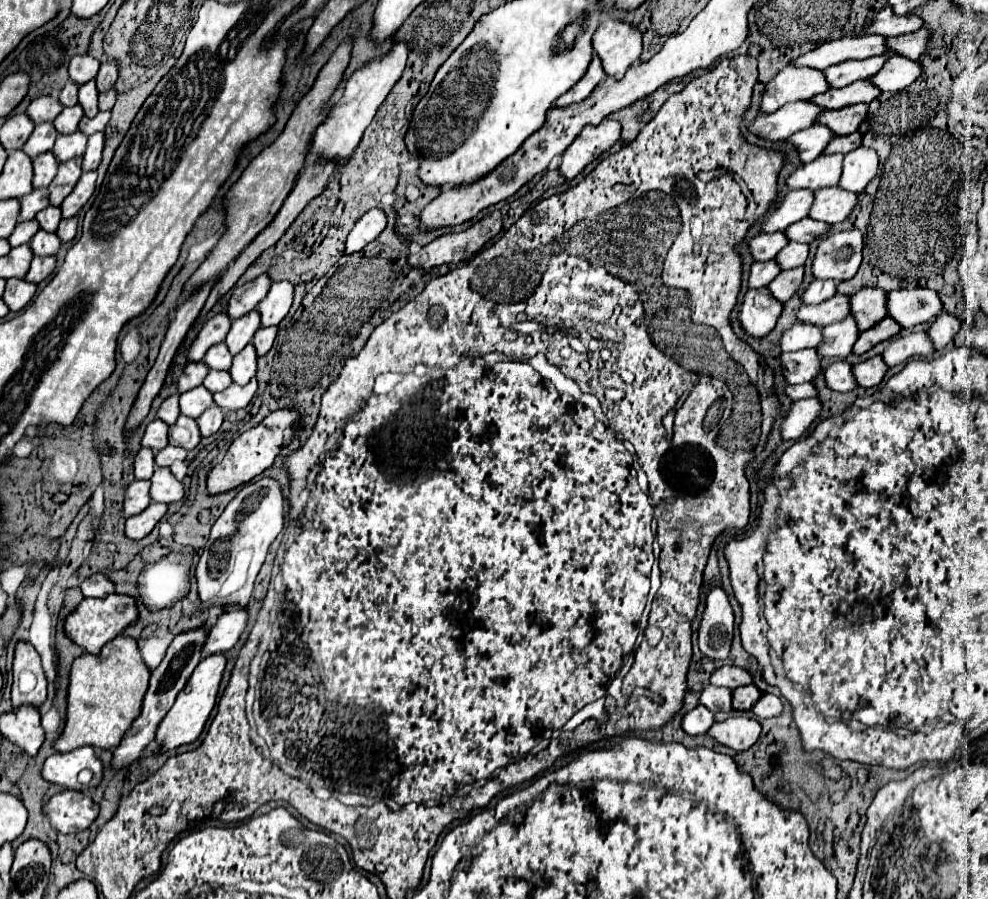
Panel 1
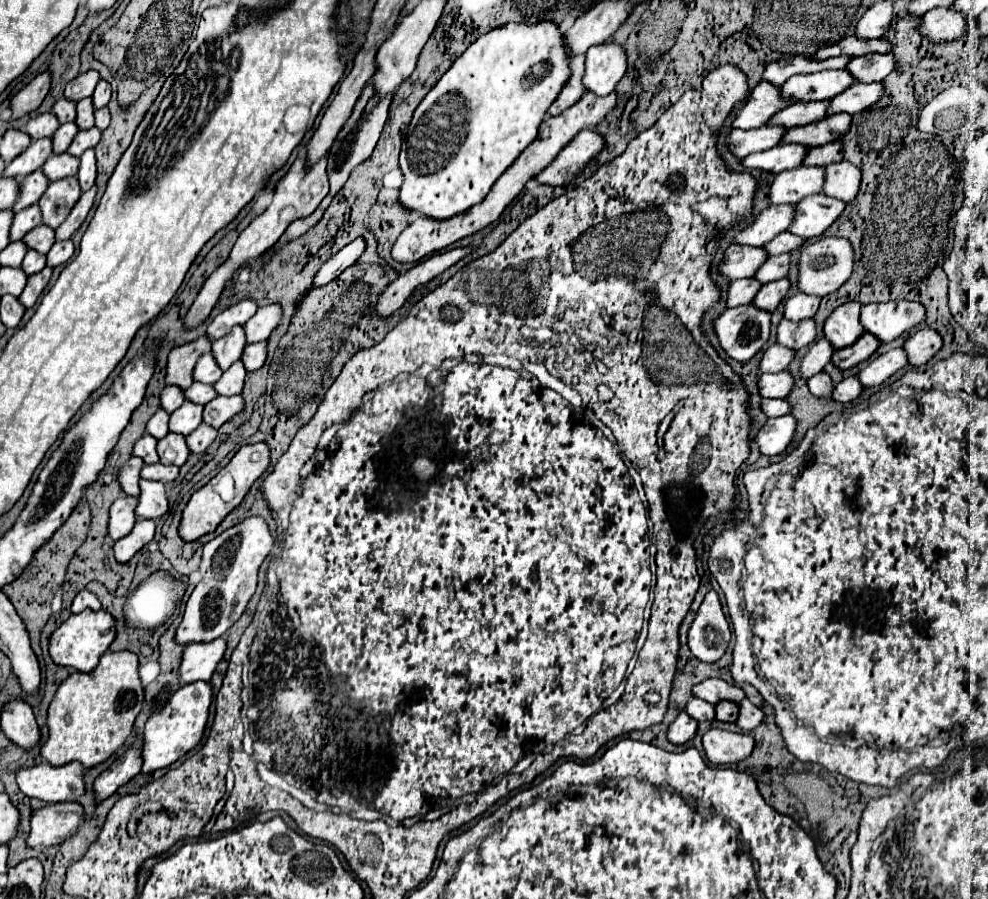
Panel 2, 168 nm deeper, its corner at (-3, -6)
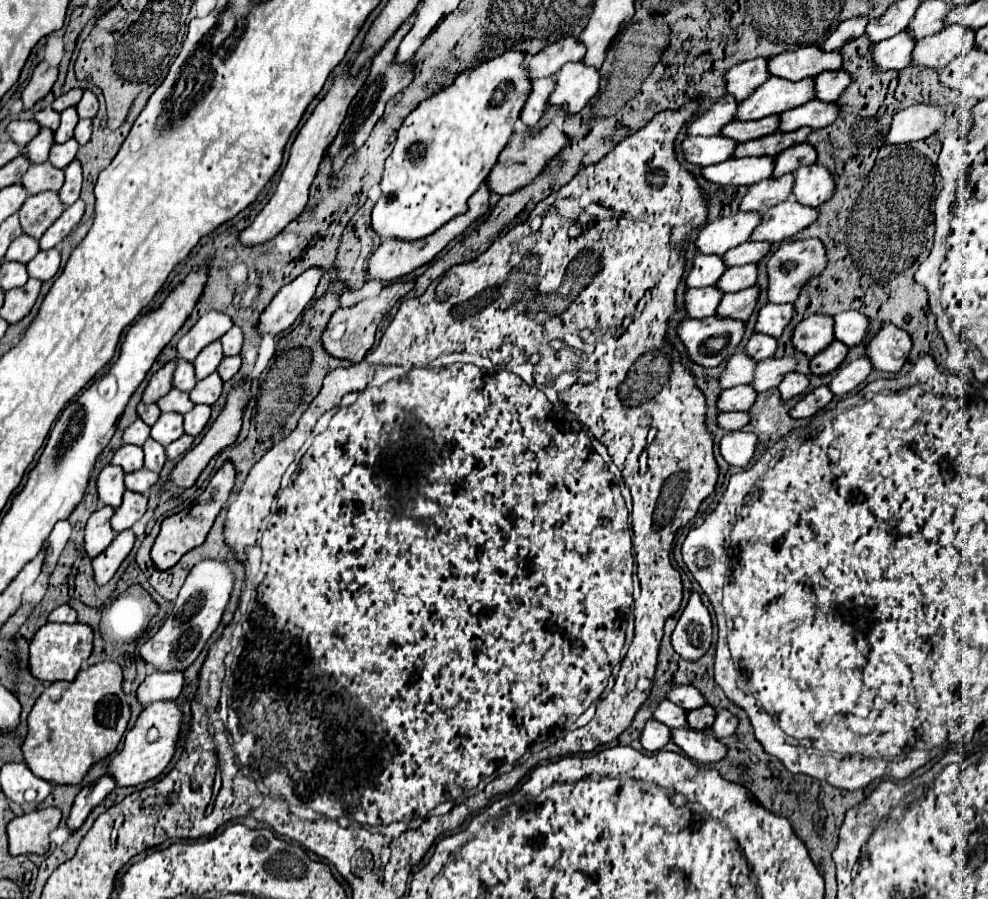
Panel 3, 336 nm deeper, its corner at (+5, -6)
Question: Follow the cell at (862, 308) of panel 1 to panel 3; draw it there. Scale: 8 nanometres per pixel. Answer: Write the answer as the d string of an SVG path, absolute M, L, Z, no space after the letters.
M813 315L795 327L791 335L791 345L797 353L813 357L821 349L825 349L825 345L829 345L831 339L833 339L833 319Z

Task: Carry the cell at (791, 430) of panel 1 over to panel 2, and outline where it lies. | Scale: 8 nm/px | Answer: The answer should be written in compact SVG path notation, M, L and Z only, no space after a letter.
M789 413L783 417L769 419L765 427L755 435L755 439L759 443L761 453L771 457L771 455L783 453L795 439L795 433L797 433L797 419L791 417Z

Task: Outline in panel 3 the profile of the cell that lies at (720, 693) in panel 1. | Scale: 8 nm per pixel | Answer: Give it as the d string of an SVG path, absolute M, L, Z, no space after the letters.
M659 701L655 711L653 711L653 719L667 725L669 729L675 729L675 727L685 727L685 709L673 705L671 701Z

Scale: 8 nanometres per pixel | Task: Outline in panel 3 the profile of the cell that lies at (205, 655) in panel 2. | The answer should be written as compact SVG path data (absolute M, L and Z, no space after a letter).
M151 673L137 689L137 703L147 707L155 701L173 701L183 687L183 673Z

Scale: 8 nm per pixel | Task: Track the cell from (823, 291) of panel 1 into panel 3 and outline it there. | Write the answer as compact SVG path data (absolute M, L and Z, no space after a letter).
M765 305L757 313L755 321L755 333L765 333L771 337L779 337L789 323L789 317L793 313L793 305Z

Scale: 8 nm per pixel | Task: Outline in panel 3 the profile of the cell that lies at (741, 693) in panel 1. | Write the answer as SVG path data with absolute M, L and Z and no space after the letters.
M703 705L701 709L687 711L687 725L689 725L689 729L703 731L713 725L713 717L715 717L715 711L709 709L709 705Z

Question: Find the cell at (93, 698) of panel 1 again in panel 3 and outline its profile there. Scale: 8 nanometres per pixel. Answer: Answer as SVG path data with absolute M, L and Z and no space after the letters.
M113 661L83 669L75 681L57 681L45 687L27 717L27 737L21 745L29 769L53 785L77 785L89 767L111 755L129 723L129 705L121 689L123 673Z

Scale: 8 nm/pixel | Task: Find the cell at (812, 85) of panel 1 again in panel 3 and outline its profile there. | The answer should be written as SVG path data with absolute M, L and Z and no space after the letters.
M719 97L715 105L693 117L687 127L687 135L719 135L721 127L733 121L733 109L737 109L737 101L733 101L733 97Z

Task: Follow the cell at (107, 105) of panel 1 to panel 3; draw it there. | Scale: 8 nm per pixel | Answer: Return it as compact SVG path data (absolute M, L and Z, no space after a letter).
M85 119L85 121L79 121L75 131L73 131L73 139L79 143L79 145L85 145L91 137L91 129L93 129L93 123L91 119Z

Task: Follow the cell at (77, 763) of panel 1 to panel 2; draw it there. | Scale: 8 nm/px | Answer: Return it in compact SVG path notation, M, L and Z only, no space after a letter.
M47 761L31 769L21 769L17 773L19 789L27 797L35 797L47 803L75 801L85 793L85 767L77 761L53 767Z

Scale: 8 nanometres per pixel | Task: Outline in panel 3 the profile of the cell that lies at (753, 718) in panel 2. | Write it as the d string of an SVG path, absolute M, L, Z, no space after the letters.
M725 709L719 711L717 717L715 717L715 723L713 723L713 727L711 727L713 735L715 735L717 739L723 739L723 737L733 735L735 729L737 729L737 719L735 719L735 715L731 715L731 713L725 711Z

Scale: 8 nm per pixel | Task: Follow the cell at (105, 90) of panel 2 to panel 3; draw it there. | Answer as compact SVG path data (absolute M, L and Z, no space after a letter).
M85 91L85 93L83 93L83 99L81 99L79 105L77 105L77 115L79 115L79 119L93 119L95 113L97 113L97 109L99 109L97 97L95 97L91 91Z

